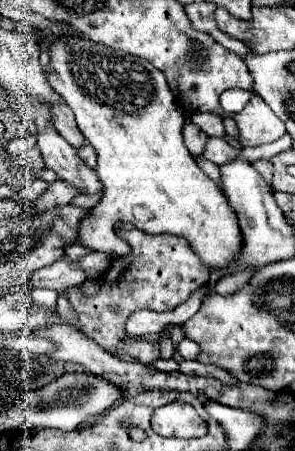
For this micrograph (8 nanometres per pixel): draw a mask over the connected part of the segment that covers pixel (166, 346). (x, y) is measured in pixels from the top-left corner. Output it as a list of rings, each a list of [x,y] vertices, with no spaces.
[[[167,325],[165,327],[165,331],[163,331],[163,335],[159,337],[159,345],[161,345],[161,357],[173,357],[173,353],[175,353],[175,347],[173,347],[173,343],[171,343],[171,339],[169,339],[169,331],[173,329],[173,325]]]

